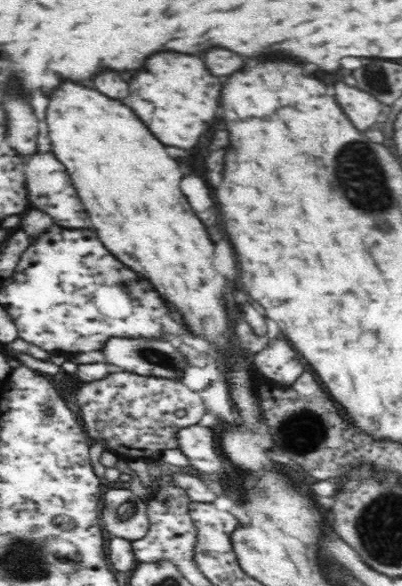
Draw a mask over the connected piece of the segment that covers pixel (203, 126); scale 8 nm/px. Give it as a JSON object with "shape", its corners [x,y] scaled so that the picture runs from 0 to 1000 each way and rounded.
{"shape":[[[410,89],[400,96],[376,96],[366,116],[321,140],[326,157],[311,177],[331,184],[410,249],[480,256],[535,212],[540,150],[550,150],[550,133],[530,130],[495,96]]]}

